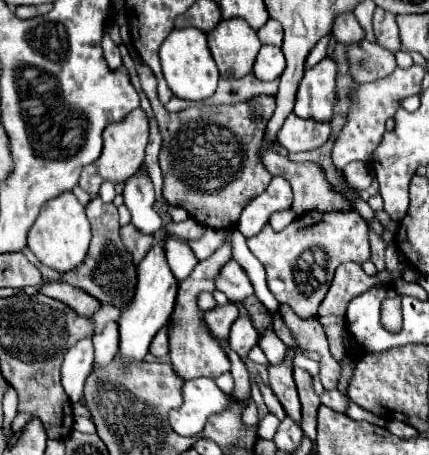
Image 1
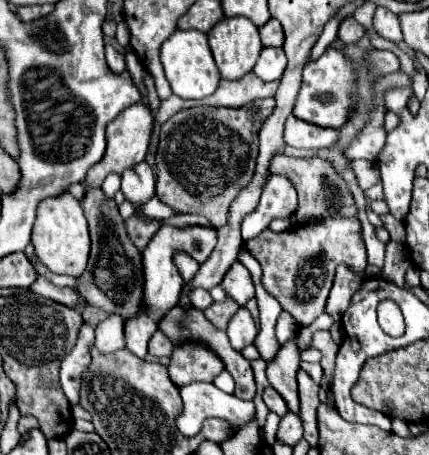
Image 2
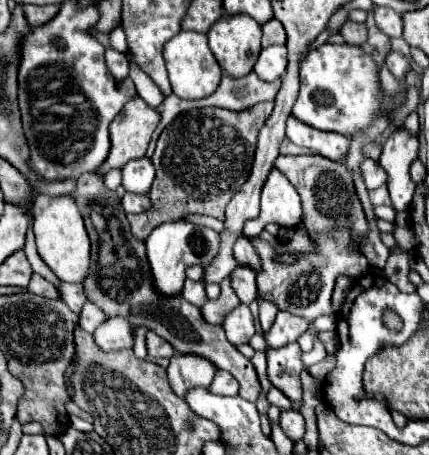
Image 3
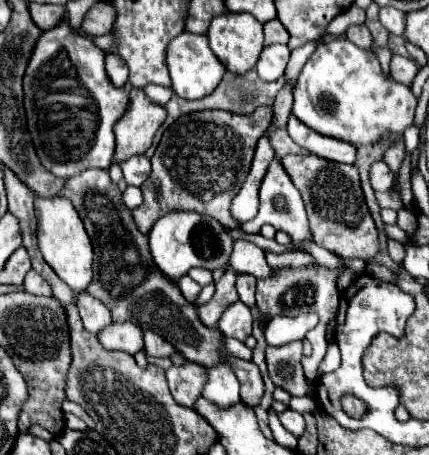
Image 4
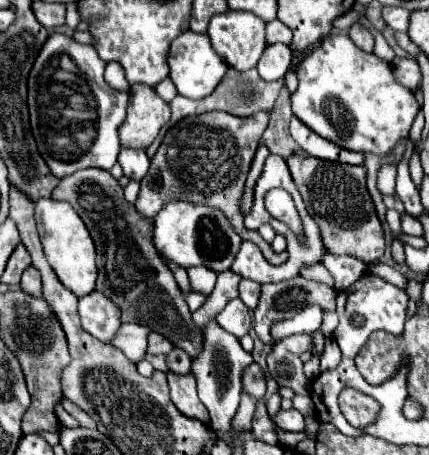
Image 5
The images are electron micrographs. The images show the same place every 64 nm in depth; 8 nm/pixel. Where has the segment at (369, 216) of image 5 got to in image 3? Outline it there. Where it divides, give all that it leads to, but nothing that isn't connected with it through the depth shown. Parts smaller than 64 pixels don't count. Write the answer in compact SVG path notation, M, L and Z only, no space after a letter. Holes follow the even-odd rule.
M278 156L274 164L298 190L304 208L304 228L310 238L318 234L326 234L334 228L346 228L352 232L352 248L360 250L368 238L368 220L364 216L362 204L358 200L352 172L340 164L332 162L324 156Z

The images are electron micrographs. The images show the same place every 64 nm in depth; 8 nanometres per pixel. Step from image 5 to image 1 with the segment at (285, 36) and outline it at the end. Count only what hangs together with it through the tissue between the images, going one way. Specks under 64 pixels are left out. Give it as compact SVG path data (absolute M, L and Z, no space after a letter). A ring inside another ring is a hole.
M268 20L260 30L258 38L262 44L272 44L272 46L282 46L282 26L276 20Z

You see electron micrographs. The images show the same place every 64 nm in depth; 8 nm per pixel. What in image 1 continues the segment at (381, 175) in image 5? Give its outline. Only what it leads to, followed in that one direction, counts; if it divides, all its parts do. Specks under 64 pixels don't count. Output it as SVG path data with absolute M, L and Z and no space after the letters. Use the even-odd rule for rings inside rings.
M352 162L352 164L348 164L344 168L344 174L346 174L348 182L354 186L356 192L366 190L372 184L374 176L376 176L374 170L372 170L372 166L368 162Z

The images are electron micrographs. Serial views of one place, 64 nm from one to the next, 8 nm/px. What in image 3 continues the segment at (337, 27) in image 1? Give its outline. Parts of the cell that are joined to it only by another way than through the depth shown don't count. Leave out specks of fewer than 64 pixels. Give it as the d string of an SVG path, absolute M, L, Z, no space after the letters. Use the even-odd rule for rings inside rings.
M346 22L340 30L340 34L344 36L344 40L348 44L354 44L354 46L362 46L366 40L368 40L368 30L366 30L366 24L356 24L356 22Z

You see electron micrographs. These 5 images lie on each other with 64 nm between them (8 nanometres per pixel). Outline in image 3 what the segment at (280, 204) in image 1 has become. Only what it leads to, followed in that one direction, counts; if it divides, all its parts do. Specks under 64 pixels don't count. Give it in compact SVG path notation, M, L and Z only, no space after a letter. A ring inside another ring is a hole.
M272 168L264 188L262 188L262 210L256 220L244 224L246 236L256 236L264 230L266 224L278 224L282 228L300 228L302 226L302 204L296 188L290 180L276 168Z

